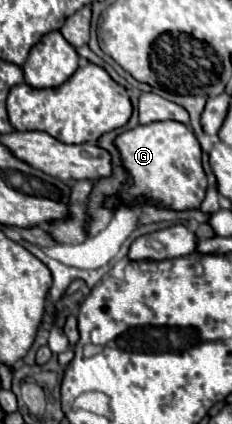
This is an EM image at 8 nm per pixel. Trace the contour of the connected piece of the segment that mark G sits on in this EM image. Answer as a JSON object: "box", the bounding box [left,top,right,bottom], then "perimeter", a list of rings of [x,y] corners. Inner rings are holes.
{"box":[104,121,208,211],"perimeter":[[[158,121],[158,123],[138,125],[134,129],[120,133],[114,139],[114,147],[120,153],[122,167],[130,175],[130,183],[126,183],[116,195],[104,199],[106,209],[116,211],[122,205],[132,205],[136,201],[142,201],[162,209],[190,211],[198,209],[200,203],[204,201],[208,181],[200,159],[202,149],[190,127],[178,121]]]}

